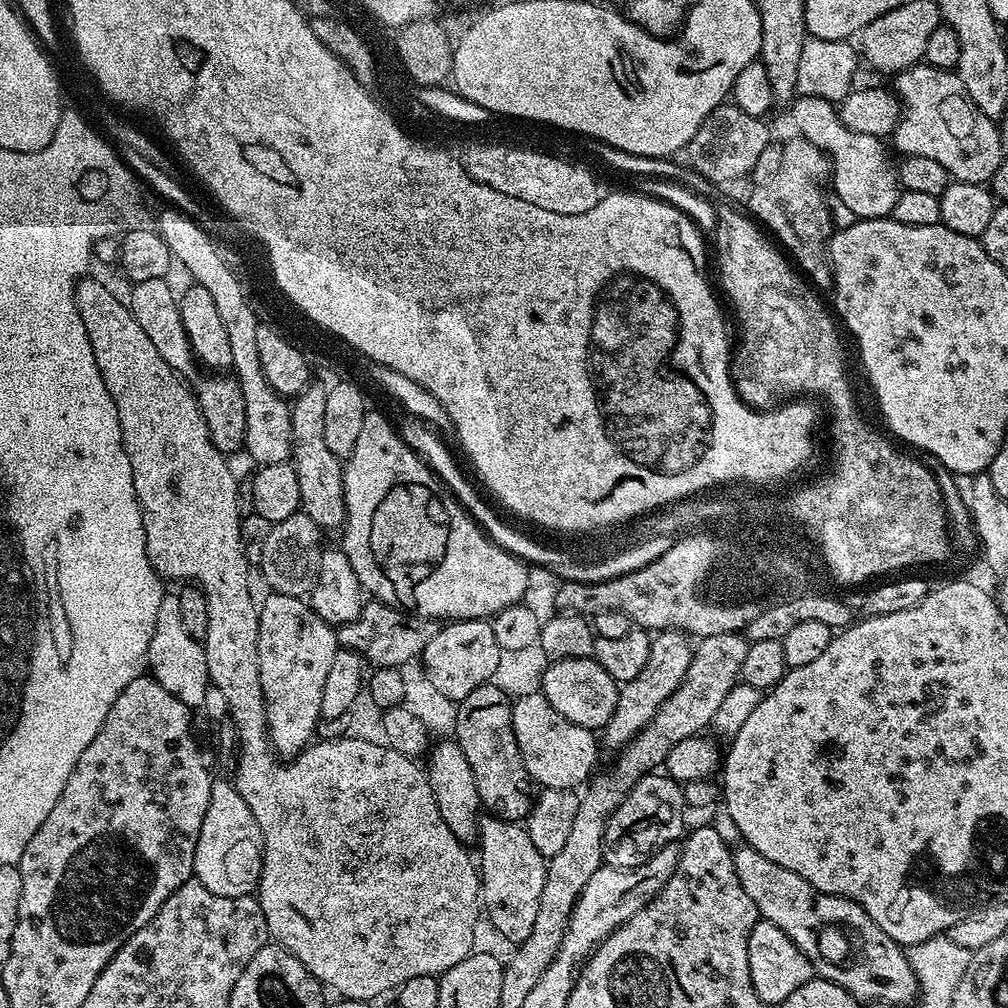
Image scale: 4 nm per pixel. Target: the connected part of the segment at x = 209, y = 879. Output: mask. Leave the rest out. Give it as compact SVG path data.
M220 777L213 779L210 804L195 847L195 879L219 897L251 895L258 886L263 854L261 827L251 813L250 806L246 805L246 800L238 794L235 783Z

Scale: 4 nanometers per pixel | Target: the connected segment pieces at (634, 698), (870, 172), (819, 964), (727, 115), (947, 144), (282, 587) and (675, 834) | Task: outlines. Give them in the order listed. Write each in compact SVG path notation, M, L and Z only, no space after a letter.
M669 630L659 633L653 639L650 658L646 658L646 666L642 666L638 678L626 682L620 689L618 706L614 706L614 714L602 730L603 743L605 740L612 750L619 750L629 744L651 722L654 714L658 714L662 702L666 702L666 698L670 698L670 694L678 690L692 661L692 652L693 645L685 633Z
M797 97L791 103L791 108L794 130L822 149L831 160L830 182L835 197L859 219L878 220L889 217L902 189L895 161L892 162L881 137L850 130L842 122L837 107L820 97Z
M740 846L732 853L732 861L734 862L734 870L738 874L738 882L742 882L742 890L746 890L746 895L754 902L754 906L760 911L761 920L769 920L774 922L774 926L778 926L778 930L782 930L794 942L794 946L798 946L798 950L802 950L802 954L806 954L806 958L812 964L812 971L821 980L829 980L838 986L842 986L842 990L846 990L854 999L861 1002L871 1002L873 1000L881 1000L889 1006L896 1004L910 1005L917 999L918 989L915 980L914 970L911 969L910 962L905 956L905 949L894 942L894 938L890 938L885 934L879 926L870 918L870 914L866 914L866 910L862 910L862 906L858 906L853 900L848 900L844 896L835 896L834 894L826 894L822 890L818 890L814 886L810 886L810 882L806 882L806 878L802 878L798 874L794 874L794 870L786 870L786 866L778 866L778 862L770 862L770 858L766 858L762 854L758 854L758 850L747 846Z
M725 102L718 105L698 126L694 138L690 138L686 155L691 169L705 181L713 180L716 184L728 184L731 180L740 180L749 175L758 162L762 150L770 142L765 121L754 114L746 114L737 104Z
M921 62L904 72L895 73L894 91L902 105L902 115L896 123L896 128L890 137L891 143L896 143L896 148L905 157L921 156L934 158L942 166L946 166L949 177L962 184L987 185L998 166L1006 158L1004 144L1000 141L1000 132L996 129L997 121L991 116L982 114L978 106L966 94L966 86L962 86L960 77L955 71L947 68L935 68L933 64Z
M303 510L272 526L270 538L266 538L266 546L262 546L262 554L258 561L260 572L272 592L301 598L311 593L319 577L322 551L320 536L322 529Z
M649 774L642 777L604 822L603 863L610 868L621 867L620 840L626 839L627 836L640 836L640 844L648 848L647 850L655 849L657 845L663 846L669 841L679 841L685 831L684 810L686 811L686 803L683 787L672 777L667 774Z

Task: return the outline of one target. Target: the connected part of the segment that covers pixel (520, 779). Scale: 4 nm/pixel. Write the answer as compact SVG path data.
M491 682L470 690L470 694L456 705L454 739L462 754L466 754L466 762L470 762L481 809L503 820L524 822L532 809L534 784L522 762L518 738L514 738L512 706L513 701L507 693Z

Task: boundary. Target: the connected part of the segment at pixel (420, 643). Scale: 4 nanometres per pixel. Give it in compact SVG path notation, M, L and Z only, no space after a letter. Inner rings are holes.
M375 598L369 599L354 619L336 628L336 643L341 649L356 652L372 668L399 668L401 664L417 659L430 638L434 638L442 627L439 620L404 615L408 614L399 608L392 608Z

